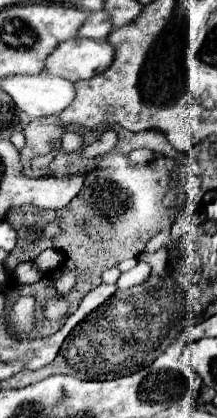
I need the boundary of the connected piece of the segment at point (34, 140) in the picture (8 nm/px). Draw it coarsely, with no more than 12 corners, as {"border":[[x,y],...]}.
{"border":[[36,118],[24,128],[24,172],[50,176],[48,168],[32,170],[34,156],[48,154],[66,128],[58,118]]}

